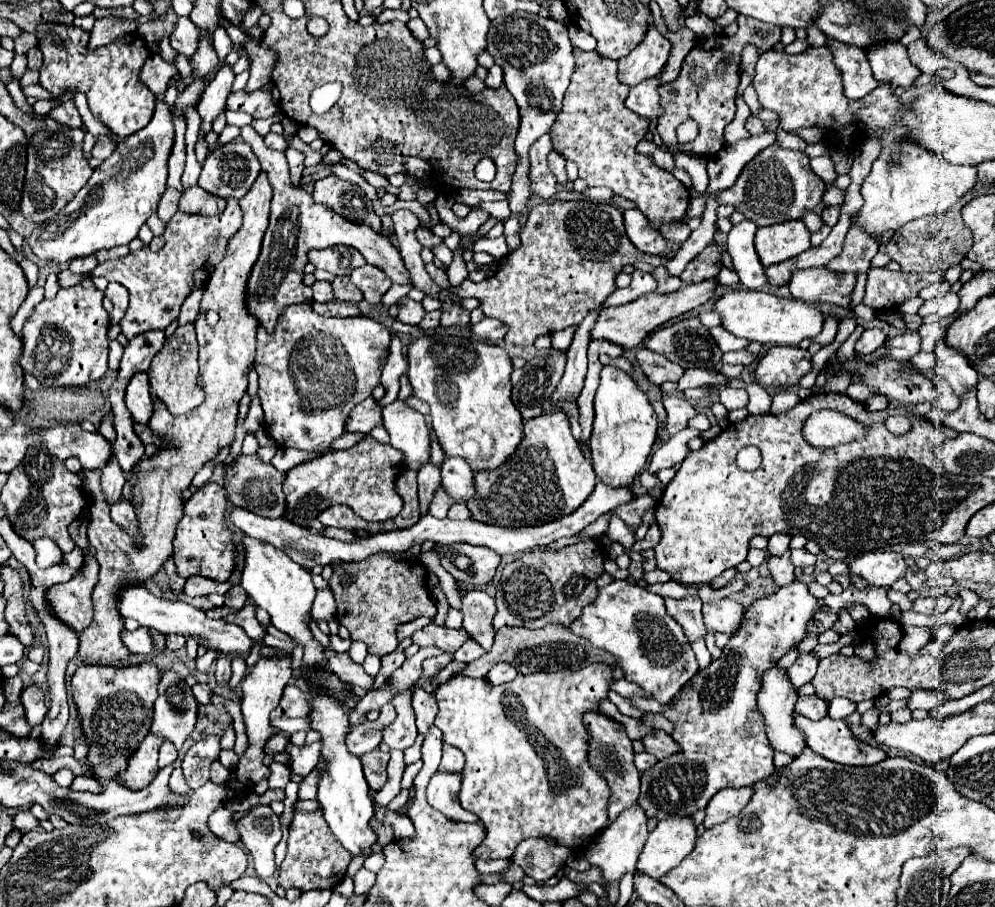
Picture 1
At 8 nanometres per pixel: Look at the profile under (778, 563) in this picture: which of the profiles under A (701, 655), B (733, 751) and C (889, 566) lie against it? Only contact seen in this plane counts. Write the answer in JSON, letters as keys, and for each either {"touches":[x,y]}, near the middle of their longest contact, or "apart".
{"A":"apart","B":{"touches":[787,584]},"C":"apart"}

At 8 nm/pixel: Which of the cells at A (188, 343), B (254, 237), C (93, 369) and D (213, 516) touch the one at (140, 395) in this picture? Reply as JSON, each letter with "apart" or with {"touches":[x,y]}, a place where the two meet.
{"A":{"touches":[149,384]},"B":{"touches":[152,409]},"C":"apart","D":"apart"}

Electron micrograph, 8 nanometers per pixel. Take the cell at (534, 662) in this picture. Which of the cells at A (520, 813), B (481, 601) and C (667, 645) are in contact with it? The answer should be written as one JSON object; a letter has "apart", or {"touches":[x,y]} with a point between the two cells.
{"A":{"touches":[566,669]},"B":{"touches":[493,641]},"C":{"touches":[592,645]}}

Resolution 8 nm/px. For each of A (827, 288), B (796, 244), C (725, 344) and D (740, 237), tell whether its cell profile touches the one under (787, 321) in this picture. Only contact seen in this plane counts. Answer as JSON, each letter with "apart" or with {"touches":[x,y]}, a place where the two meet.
{"A":{"touches":[806,303]},"B":"apart","C":{"touches":[733,334]},"D":{"touches":[751,288]}}

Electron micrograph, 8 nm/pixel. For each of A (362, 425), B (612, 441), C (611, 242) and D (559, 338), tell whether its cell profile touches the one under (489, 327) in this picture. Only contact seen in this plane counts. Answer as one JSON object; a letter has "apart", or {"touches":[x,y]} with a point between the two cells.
{"A":"apart","B":"apart","C":{"touches":[500,322]},"D":"apart"}

